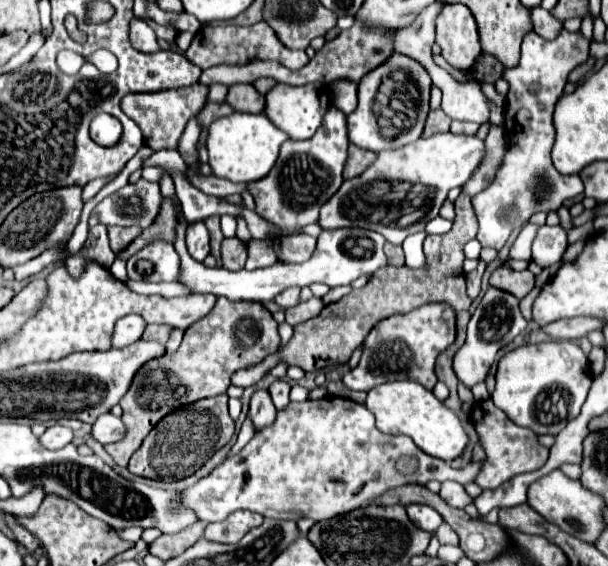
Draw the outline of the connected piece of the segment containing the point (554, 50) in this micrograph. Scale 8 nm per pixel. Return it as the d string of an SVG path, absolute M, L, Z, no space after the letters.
M529 32L521 44L521 58L515 68L503 70L503 80L509 84L505 104L505 128L509 136L509 148L495 172L493 182L473 196L473 208L479 218L477 240L481 246L501 250L515 228L523 228L535 212L555 212L565 200L583 192L579 174L561 174L551 162L551 148L555 142L553 108L561 98L567 84L567 76L579 64L589 58L589 42L581 32L559 32L555 40L543 40L535 32Z

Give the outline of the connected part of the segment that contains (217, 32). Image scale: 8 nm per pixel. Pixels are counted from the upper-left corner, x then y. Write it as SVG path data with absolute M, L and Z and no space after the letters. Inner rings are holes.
M257 22L253 26L207 26L205 30L197 32L189 50L185 52L187 60L191 60L193 64L197 64L199 68L211 68L211 66L219 66L219 64L247 64L251 60L275 60L291 70L299 70L303 68L309 58L305 54L305 50L289 50L285 48L275 32L265 24L265 22Z

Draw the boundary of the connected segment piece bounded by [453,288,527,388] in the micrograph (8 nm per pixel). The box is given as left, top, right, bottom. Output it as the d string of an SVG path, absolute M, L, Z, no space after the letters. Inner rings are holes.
M489 288L473 312L469 326L467 326L467 340L453 356L453 372L467 388L473 388L479 382L485 382L491 364L495 362L495 354L511 344L519 334L525 332L525 318L519 312L519 300L507 292L499 292L497 288Z

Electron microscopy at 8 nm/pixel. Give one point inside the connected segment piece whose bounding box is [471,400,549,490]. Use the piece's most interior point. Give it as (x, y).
(511, 450)

